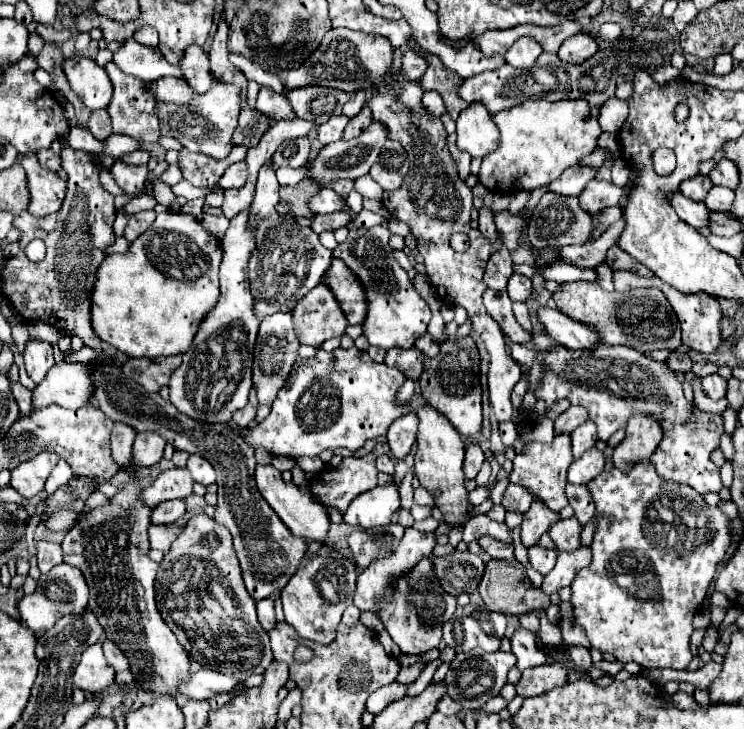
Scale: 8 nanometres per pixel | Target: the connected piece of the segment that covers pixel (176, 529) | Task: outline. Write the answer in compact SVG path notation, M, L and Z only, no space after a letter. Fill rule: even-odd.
M172 523L172 525L150 525L148 527L148 541L152 549L160 549L160 551L168 551L172 541L176 539L176 535L180 535L180 525Z

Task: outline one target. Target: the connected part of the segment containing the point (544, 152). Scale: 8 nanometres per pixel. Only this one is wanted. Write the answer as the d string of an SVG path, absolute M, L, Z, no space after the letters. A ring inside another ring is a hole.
M524 101L492 115L500 129L500 147L482 159L478 181L492 193L536 189L548 185L598 147L602 133L598 119L590 119L586 101Z

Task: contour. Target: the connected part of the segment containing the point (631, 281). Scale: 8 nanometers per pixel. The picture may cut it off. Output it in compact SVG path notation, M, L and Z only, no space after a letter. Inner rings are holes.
M616 271L614 273L616 291L630 291L630 289L636 289L636 287L650 287L650 285L654 285L654 281L642 279L632 271Z

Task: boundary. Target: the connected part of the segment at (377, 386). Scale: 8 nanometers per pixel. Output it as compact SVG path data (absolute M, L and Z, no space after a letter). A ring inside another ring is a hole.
M318 349L310 359L296 359L284 391L280 391L276 403L272 403L270 415L254 429L238 429L232 421L228 423L242 435L252 447L266 447L272 455L302 457L320 455L322 449L346 447L350 451L360 449L368 439L386 435L388 427L404 413L408 405L396 405L396 391L404 383L400 371L386 363L376 363L366 351L352 349Z

